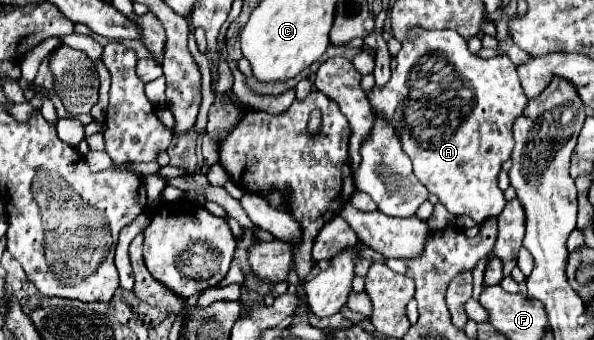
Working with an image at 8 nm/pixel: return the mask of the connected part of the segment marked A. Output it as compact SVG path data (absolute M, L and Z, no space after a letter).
M413 28L409 40L403 40L401 44L403 46L397 54L399 64L391 74L389 84L381 90L373 88L367 98L377 114L383 114L395 126L419 182L429 188L429 192L439 198L439 204L443 204L451 214L465 214L481 224L483 220L497 216L505 206L505 196L497 186L497 174L501 164L511 156L511 128L527 104L515 64L509 60L509 56L493 56L483 60L471 54L465 38L453 30L425 32L421 28Z

